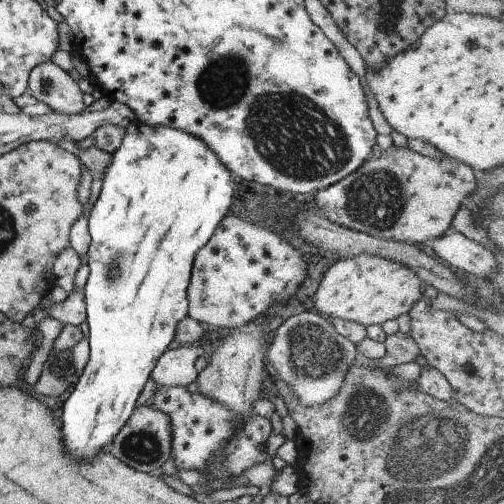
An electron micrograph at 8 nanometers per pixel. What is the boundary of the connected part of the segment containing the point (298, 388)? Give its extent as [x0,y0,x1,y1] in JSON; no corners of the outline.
[266,311,357,406]

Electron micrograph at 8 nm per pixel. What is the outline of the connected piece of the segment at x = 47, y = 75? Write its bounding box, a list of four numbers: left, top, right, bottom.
[27,59,86,116]

